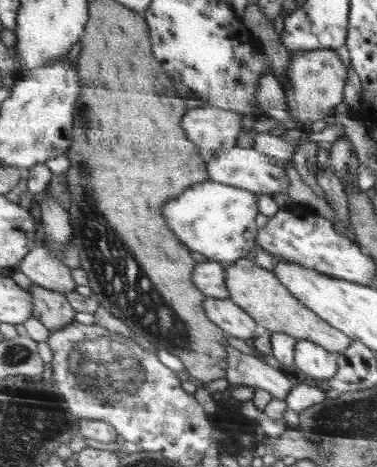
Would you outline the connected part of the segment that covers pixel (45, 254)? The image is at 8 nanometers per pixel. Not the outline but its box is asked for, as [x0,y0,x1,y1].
[18,245,77,294]

